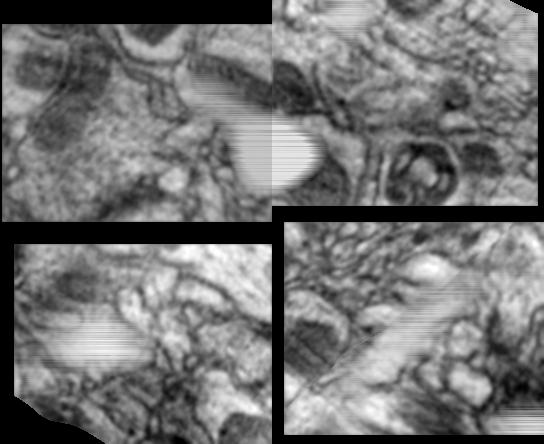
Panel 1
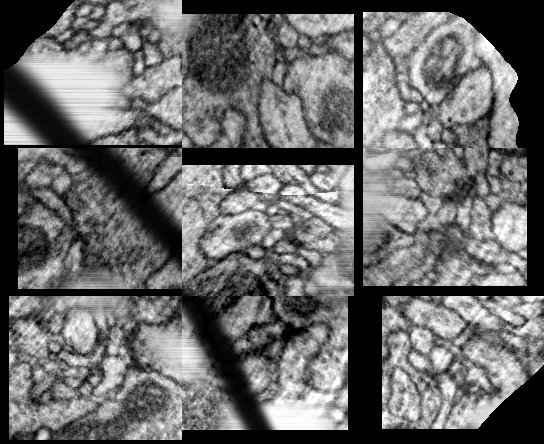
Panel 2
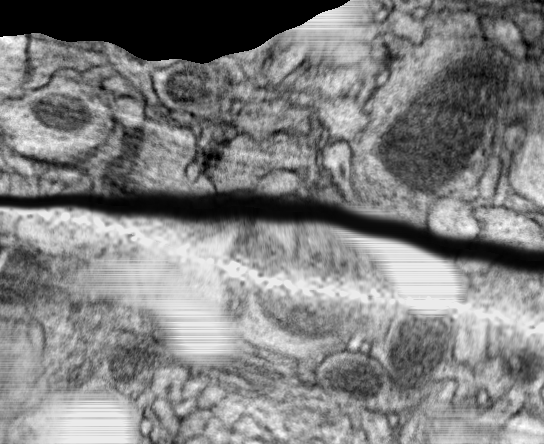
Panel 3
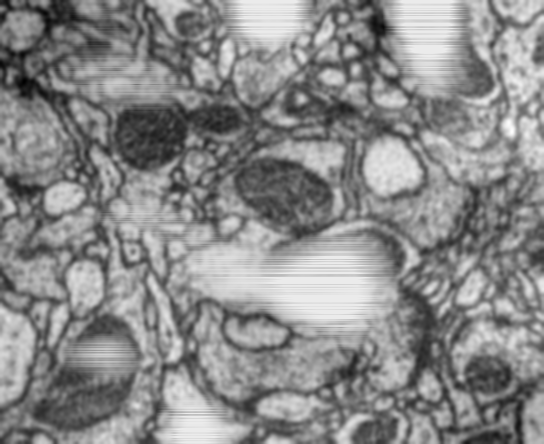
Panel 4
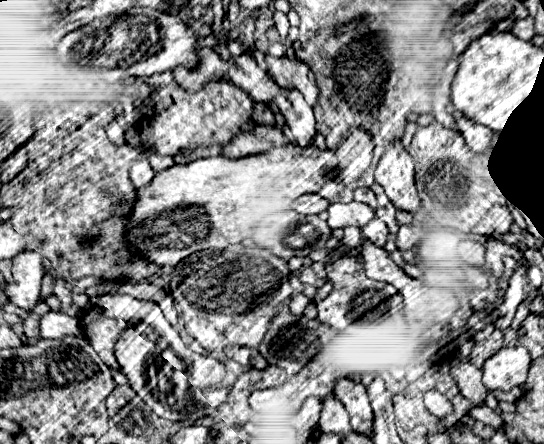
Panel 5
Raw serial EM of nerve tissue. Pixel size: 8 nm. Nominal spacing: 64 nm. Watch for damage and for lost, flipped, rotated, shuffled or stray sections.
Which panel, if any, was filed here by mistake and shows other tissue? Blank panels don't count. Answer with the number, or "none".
none

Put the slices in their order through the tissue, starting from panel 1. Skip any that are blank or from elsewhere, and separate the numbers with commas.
1, 5, 2, 3, 4

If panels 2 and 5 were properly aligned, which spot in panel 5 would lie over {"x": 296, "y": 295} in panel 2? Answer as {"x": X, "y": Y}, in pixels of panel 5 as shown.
{"x": 293, "y": 309}

